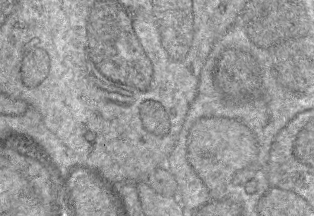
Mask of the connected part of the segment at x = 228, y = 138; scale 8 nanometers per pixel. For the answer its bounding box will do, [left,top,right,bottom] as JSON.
[187,117,258,200]

